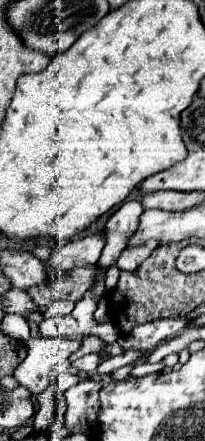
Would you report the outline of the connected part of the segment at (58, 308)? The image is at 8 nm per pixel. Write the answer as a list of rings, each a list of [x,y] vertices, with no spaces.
[[[55,301],[47,311],[45,311],[45,317],[65,317],[73,311],[75,303],[73,301]]]

